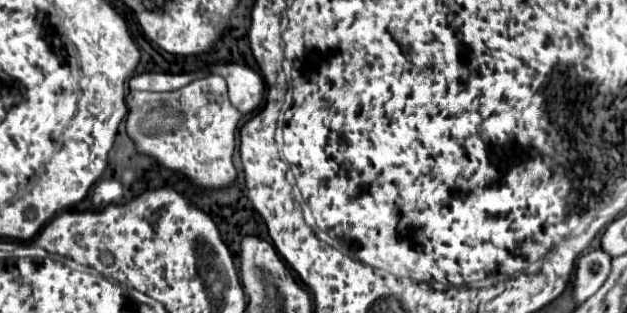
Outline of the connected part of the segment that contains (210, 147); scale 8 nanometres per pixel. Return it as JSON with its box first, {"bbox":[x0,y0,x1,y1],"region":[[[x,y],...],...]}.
{"bbox":[125,75,241,189],"region":[[[207,75],[169,93],[129,91],[125,101],[129,109],[127,133],[141,153],[151,155],[167,169],[181,171],[203,189],[227,187],[235,181],[237,171],[231,157],[241,113],[229,103],[223,77]]]}

